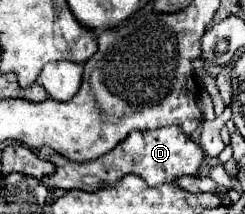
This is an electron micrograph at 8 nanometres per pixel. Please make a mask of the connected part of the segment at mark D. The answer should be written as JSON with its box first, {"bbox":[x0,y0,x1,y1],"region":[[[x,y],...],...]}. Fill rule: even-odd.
{"bbox":[38,125,204,191],"region":[[[168,125],[156,131],[132,131],[124,141],[120,141],[110,153],[86,161],[86,163],[76,163],[70,161],[50,147],[42,147],[38,151],[38,157],[54,163],[56,173],[50,175],[44,183],[48,187],[58,187],[58,189],[80,189],[80,191],[96,191],[102,185],[116,183],[128,173],[140,175],[148,185],[162,185],[162,183],[172,183],[174,179],[182,175],[198,175],[200,163],[204,159],[204,151],[200,145],[194,143],[192,137],[188,137],[180,127]]]}

